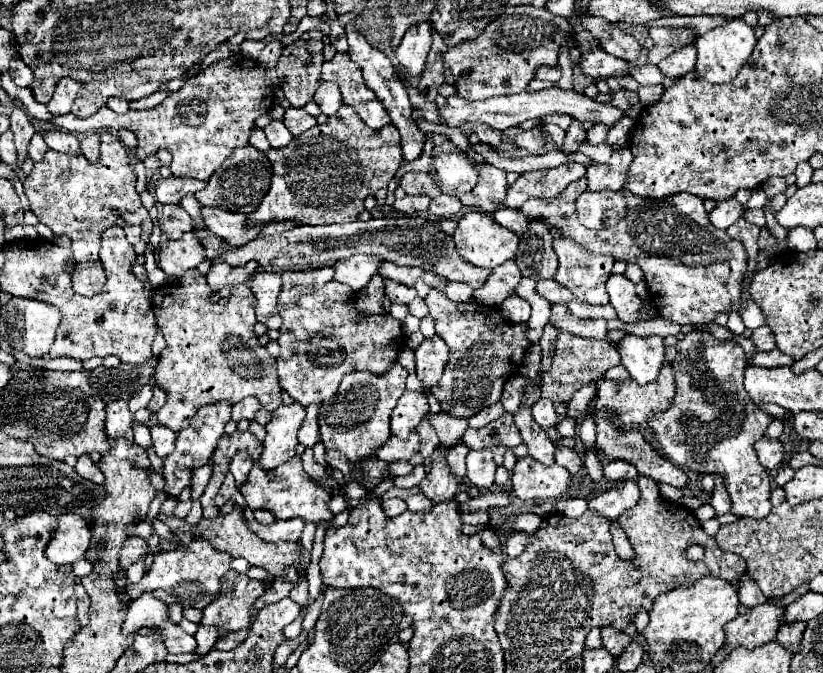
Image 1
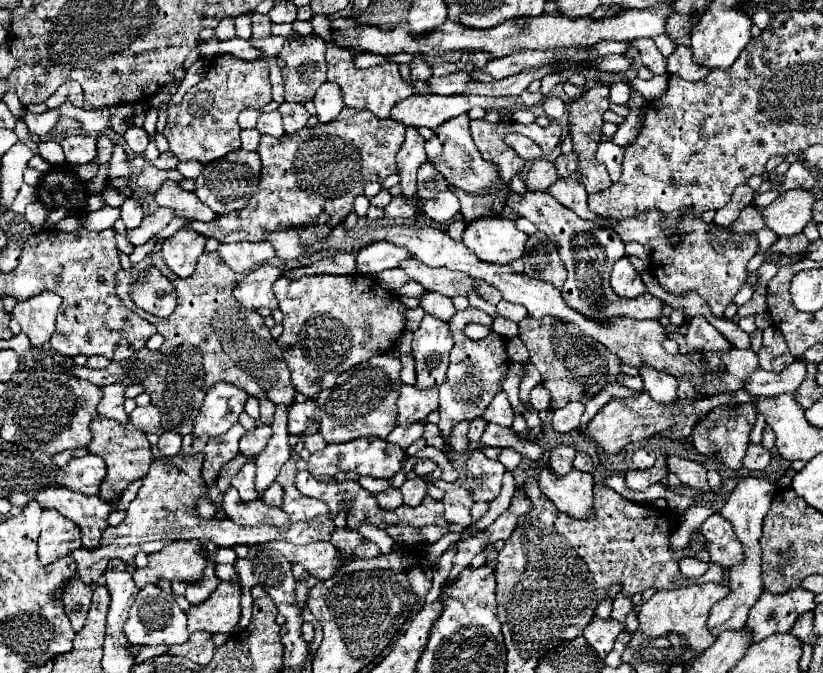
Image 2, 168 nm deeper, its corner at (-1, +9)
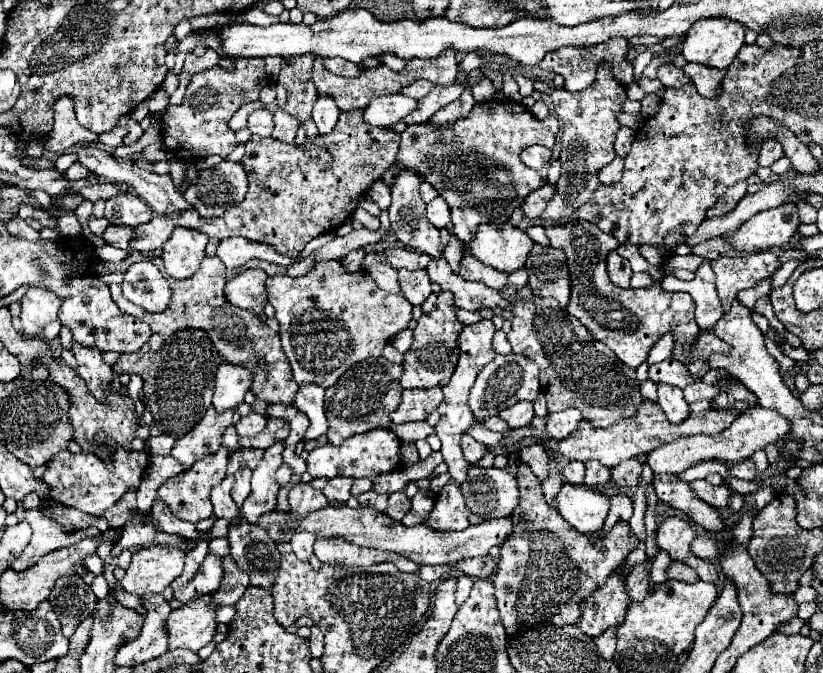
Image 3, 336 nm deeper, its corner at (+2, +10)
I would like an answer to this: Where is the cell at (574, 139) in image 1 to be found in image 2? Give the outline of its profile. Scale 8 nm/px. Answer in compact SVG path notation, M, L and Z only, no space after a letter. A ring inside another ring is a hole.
M570 152L570 154L566 154L566 156L556 158L554 166L556 166L556 172L560 174L560 178L566 178L568 174L574 174L574 172L576 172L578 158L576 158L576 154L574 154L574 152Z

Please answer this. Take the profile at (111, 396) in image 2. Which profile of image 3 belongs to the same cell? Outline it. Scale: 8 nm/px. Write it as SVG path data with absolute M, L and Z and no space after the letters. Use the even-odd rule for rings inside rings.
M75 345L71 347L77 363L79 363L79 377L87 383L89 391L97 397L97 401L105 403L105 393L113 381L113 371L107 363L103 363L101 359L101 351L97 349L89 349L83 345Z

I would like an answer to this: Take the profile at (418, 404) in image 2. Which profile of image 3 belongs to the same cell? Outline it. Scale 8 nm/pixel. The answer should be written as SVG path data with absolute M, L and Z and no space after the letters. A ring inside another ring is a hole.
M439 387L433 389L405 389L401 405L391 413L393 423L407 421L425 421L429 413L433 413L443 399Z

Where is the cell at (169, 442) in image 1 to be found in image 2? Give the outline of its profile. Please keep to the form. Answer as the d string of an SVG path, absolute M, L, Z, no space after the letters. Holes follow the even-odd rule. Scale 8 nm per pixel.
M164 432L160 436L160 440L158 440L158 450L162 454L166 454L166 456L176 456L180 446L182 446L182 438L178 434L174 434L174 432Z

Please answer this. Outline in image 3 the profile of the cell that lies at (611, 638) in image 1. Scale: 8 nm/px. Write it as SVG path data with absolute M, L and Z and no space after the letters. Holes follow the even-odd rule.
M637 565L633 567L633 571L627 575L627 581L625 581L625 589L627 589L627 595L631 601L641 601L647 591L649 591L649 569L647 565Z

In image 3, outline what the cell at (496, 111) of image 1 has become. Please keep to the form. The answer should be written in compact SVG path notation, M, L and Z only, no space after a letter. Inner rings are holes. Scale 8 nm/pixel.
M387 95L373 99L365 109L365 123L377 127L391 127L397 121L403 121L409 113L417 109L419 101L407 95Z

